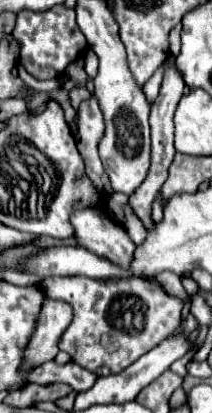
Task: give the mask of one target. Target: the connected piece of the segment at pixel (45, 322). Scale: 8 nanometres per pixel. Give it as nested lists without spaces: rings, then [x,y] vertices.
[[[45,299],[37,329],[29,341],[29,351],[25,351],[25,363],[29,363],[29,367],[37,367],[45,361],[55,359],[59,353],[57,341],[69,323],[71,307],[63,301]]]

